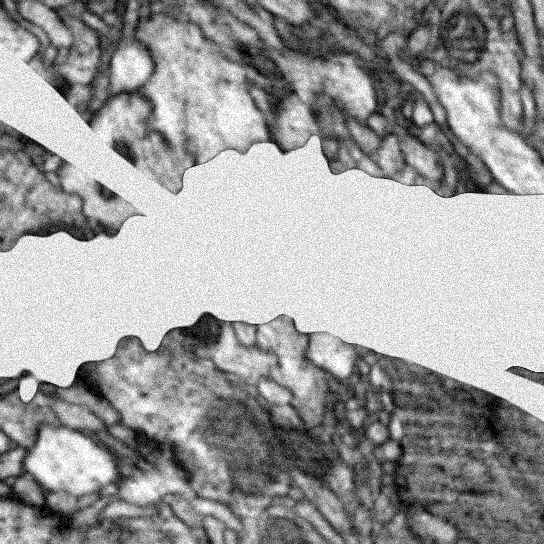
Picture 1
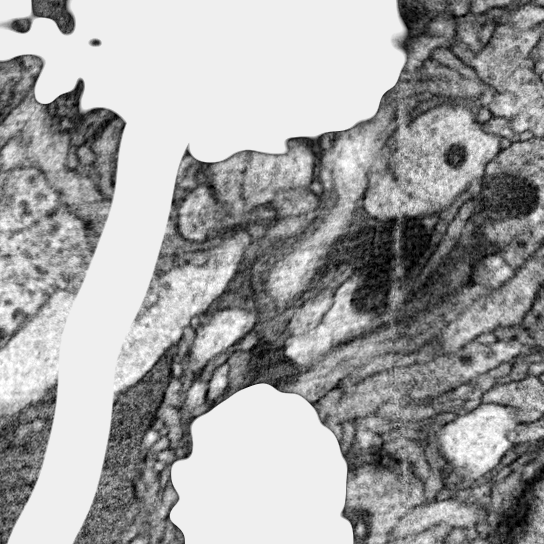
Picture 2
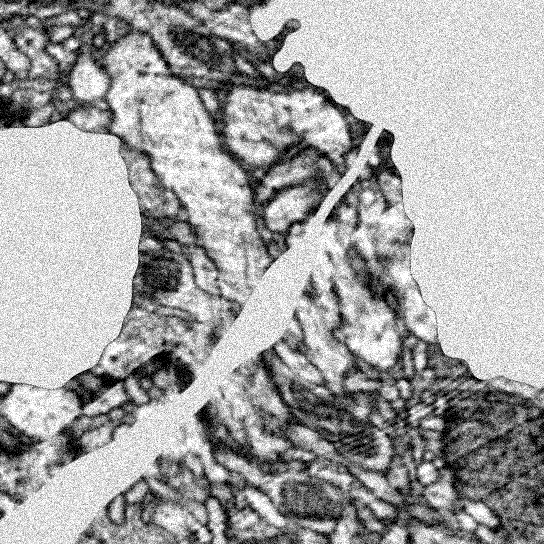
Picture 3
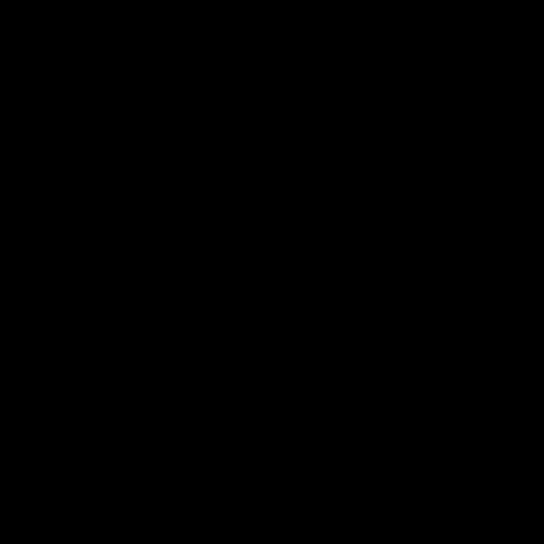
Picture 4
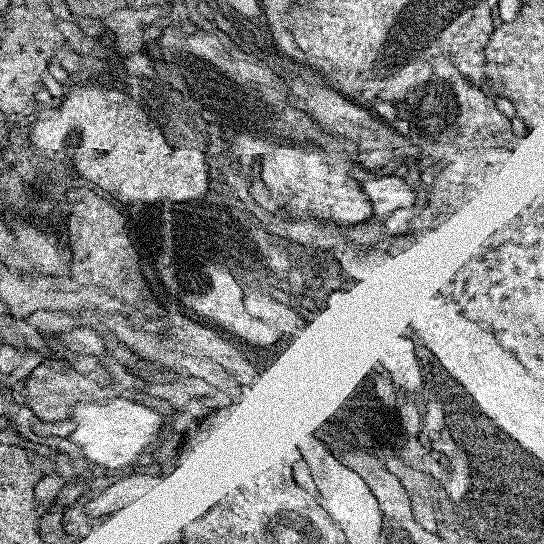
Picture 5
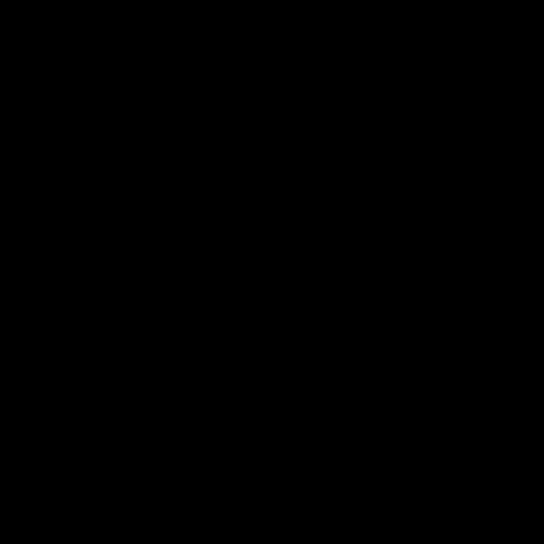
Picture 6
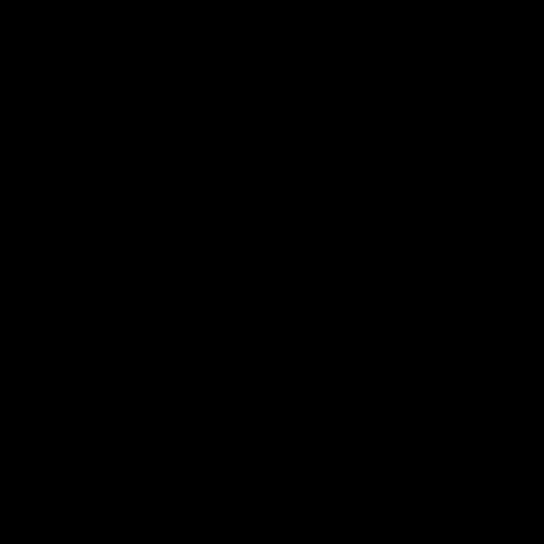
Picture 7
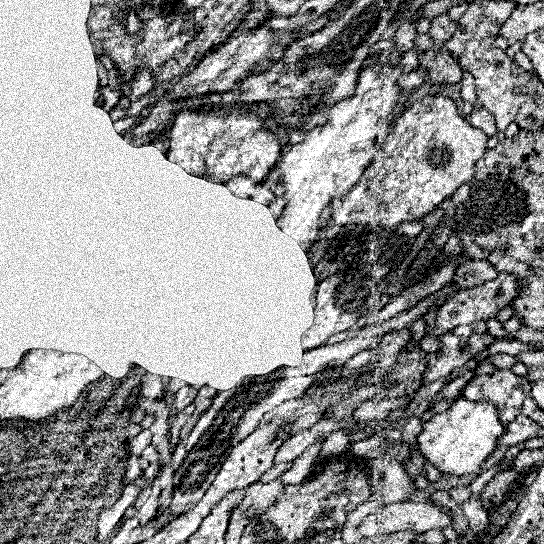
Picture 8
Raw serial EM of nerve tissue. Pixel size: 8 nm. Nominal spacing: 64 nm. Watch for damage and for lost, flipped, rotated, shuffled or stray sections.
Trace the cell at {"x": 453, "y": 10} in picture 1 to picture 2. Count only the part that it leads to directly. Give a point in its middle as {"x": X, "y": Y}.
{"x": 52, "y": 113}

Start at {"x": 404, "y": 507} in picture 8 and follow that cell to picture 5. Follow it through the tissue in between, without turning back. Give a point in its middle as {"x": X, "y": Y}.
{"x": 131, "y": 491}

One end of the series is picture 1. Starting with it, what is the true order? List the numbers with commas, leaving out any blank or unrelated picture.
1, 3, 8, 2, 5

